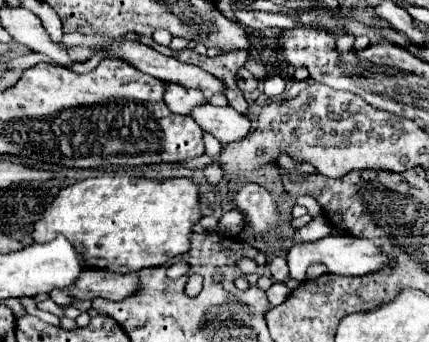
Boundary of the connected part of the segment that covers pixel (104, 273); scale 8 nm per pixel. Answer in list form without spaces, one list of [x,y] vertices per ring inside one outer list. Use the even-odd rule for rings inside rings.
[[[88,268],[80,280],[76,280],[76,288],[68,288],[68,292],[50,292],[50,298],[58,306],[68,306],[72,298],[92,300],[92,298],[108,298],[112,302],[126,300],[140,290],[140,278],[136,272],[116,274],[110,270]]]

